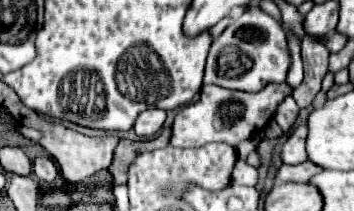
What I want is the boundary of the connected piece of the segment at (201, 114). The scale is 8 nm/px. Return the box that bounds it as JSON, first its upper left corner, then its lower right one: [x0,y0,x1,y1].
[170,83,292,149]

